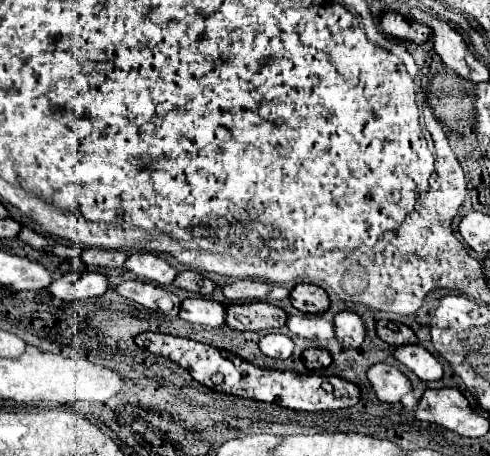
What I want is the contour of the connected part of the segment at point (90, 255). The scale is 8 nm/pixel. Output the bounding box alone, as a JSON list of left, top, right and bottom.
[83,250,127,268]

